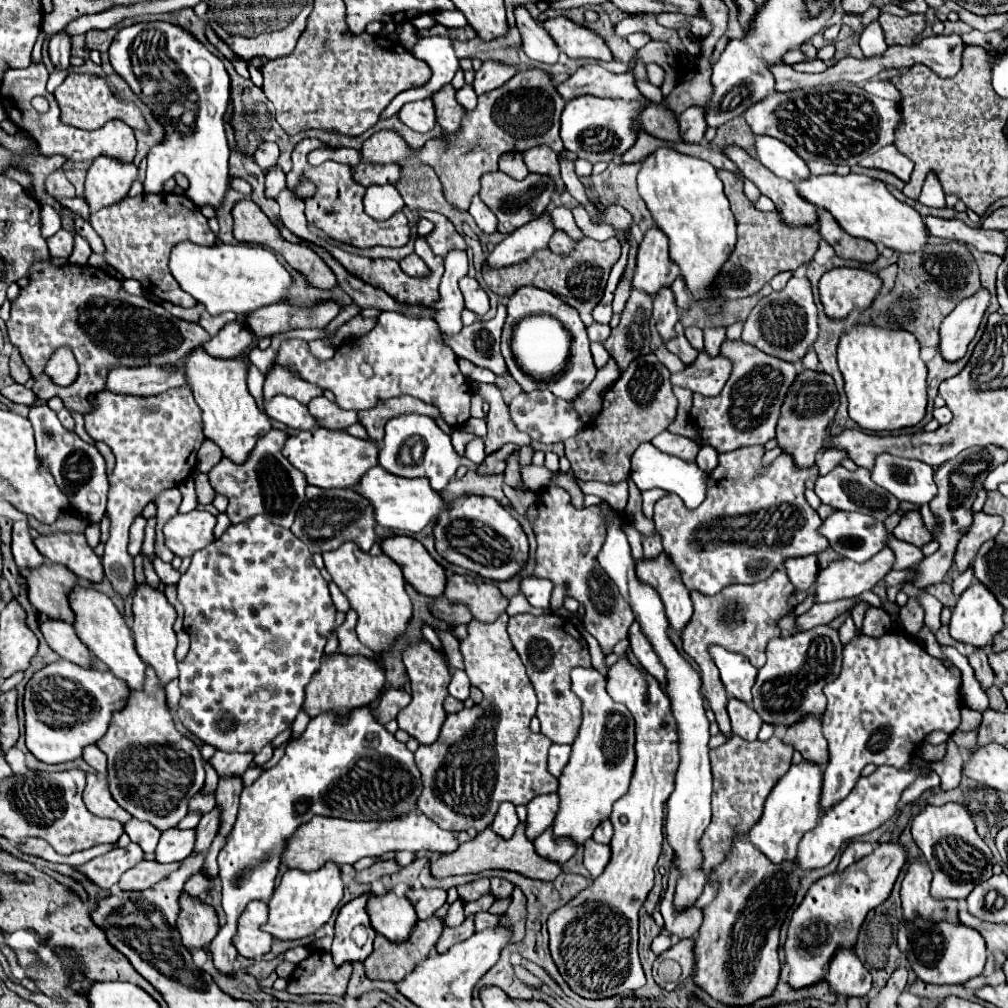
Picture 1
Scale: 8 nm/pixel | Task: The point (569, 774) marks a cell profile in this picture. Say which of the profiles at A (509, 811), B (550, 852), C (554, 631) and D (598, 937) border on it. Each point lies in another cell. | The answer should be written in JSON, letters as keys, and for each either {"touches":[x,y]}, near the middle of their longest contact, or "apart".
{"A":"apart","B":{"touches":[563,836]},"C":{"touches":[577,696]},"D":{"touches":[634,741]}}

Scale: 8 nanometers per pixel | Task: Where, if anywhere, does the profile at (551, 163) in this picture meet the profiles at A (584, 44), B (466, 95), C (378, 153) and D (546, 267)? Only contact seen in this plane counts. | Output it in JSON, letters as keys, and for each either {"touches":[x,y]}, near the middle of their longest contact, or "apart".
{"A":"apart","B":"apart","C":{"touches":[539,146]},"D":"apart"}

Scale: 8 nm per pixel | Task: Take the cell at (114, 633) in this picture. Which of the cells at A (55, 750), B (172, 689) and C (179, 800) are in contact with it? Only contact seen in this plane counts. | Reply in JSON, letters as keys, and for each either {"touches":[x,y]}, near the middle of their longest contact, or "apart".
{"A":{"touches":[118,677]},"B":"apart","C":{"touches":[144,682]}}

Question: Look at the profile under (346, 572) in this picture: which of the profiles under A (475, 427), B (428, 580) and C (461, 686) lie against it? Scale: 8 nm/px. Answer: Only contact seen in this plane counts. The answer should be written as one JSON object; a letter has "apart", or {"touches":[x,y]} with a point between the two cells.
{"A":"apart","B":{"touches":[396,564]},"C":"apart"}

